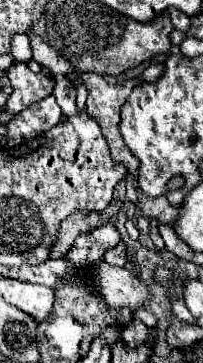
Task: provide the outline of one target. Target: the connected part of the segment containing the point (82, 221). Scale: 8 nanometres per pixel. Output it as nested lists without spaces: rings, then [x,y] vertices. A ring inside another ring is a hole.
[[[120,182],[114,188],[114,198],[118,200],[118,204],[108,206],[106,210],[102,210],[100,214],[70,214],[62,224],[60,224],[60,232],[58,232],[58,242],[52,248],[50,258],[64,258],[64,254],[70,250],[70,246],[74,244],[76,236],[80,232],[88,232],[96,226],[100,226],[104,220],[110,218],[112,212],[120,210],[124,204],[124,182]]]

